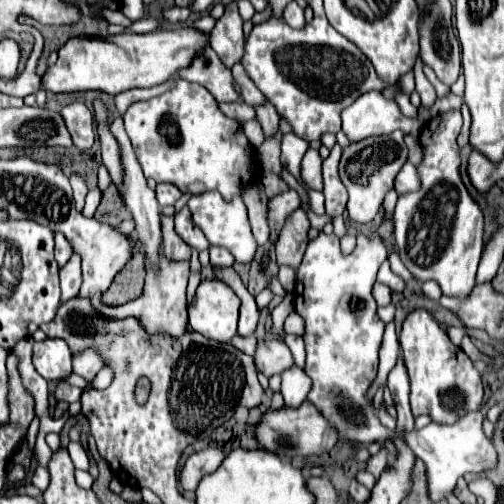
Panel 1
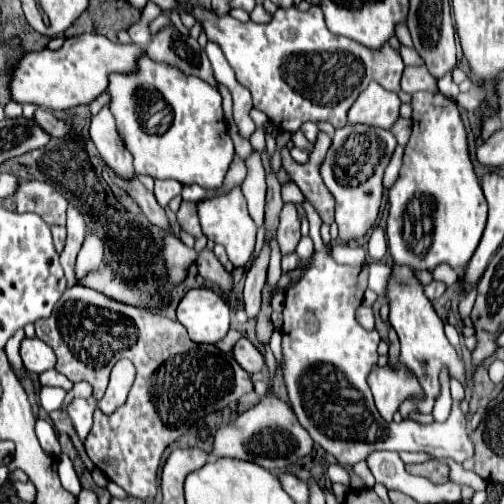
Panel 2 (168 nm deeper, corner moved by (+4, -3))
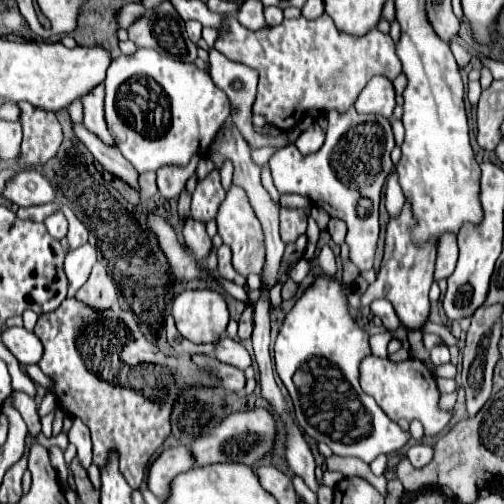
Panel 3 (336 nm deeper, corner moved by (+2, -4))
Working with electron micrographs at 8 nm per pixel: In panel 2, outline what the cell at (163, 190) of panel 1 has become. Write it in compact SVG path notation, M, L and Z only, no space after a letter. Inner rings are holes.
M156 180L154 194L160 206L168 206L168 202L182 192L182 184L176 180Z

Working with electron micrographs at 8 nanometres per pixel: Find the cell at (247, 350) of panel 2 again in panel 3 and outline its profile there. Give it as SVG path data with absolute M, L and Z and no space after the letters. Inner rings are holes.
M230 337L216 341L216 353L214 355L216 355L218 361L228 363L228 365L234 365L234 367L238 367L242 371L252 365L252 357L246 351L246 347L240 341L230 339Z

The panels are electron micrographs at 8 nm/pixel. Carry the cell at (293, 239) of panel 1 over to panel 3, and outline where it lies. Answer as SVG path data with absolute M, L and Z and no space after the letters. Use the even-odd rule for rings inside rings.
M280 207L280 235L284 243L294 243L298 235L306 233L306 211Z

